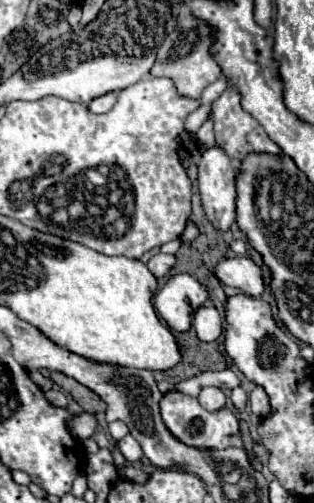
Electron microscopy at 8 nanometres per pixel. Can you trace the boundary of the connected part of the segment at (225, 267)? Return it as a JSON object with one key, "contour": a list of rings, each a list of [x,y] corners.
{"contour":[[[234,257],[230,261],[220,261],[216,265],[216,275],[230,287],[236,289],[250,289],[254,297],[264,293],[264,279],[262,269],[250,257]]]}

